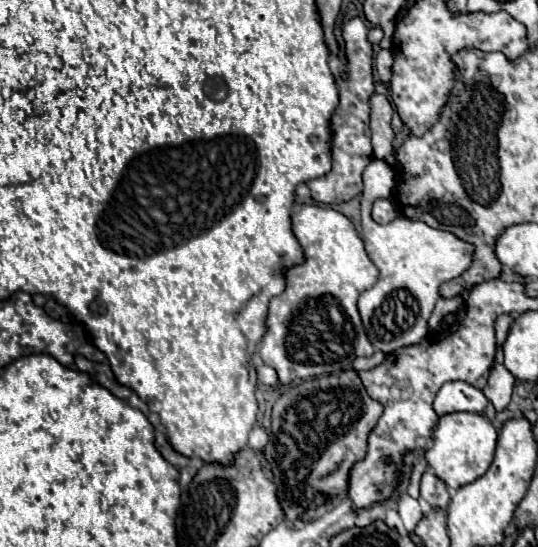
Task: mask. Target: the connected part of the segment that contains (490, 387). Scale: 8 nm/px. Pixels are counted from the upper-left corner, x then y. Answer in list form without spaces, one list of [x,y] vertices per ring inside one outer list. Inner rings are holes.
[[[495,364],[489,382],[483,388],[483,394],[493,402],[495,410],[503,410],[511,400],[513,384],[515,384],[515,376],[503,364]]]

